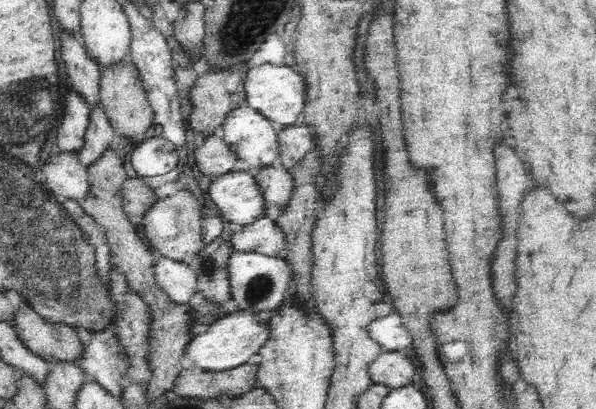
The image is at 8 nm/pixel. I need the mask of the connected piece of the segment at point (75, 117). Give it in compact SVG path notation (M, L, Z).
M67 89L63 117L58 125L58 149L62 153L79 153L89 124L90 108L72 89Z

